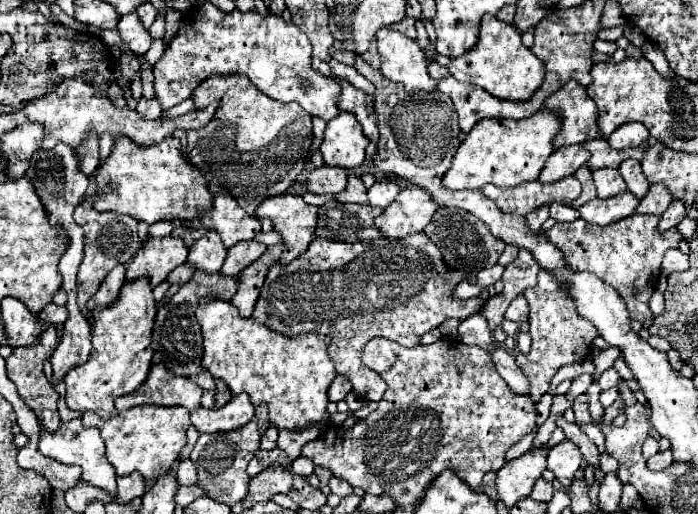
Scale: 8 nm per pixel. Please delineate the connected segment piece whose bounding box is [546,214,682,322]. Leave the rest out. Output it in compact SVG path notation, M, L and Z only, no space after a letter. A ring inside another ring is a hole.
M632 214L608 226L594 226L584 220L576 220L570 224L554 224L550 230L546 230L546 238L560 248L572 272L594 272L600 280L618 290L628 306L630 320L644 322L654 316L648 308L648 300L656 290L664 252L678 248L678 242L682 240L682 234L676 228L660 234L656 230L658 220L658 216L648 214Z

